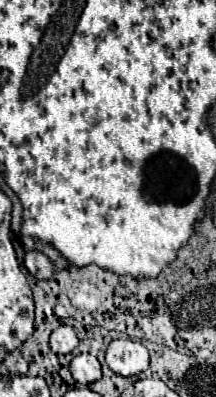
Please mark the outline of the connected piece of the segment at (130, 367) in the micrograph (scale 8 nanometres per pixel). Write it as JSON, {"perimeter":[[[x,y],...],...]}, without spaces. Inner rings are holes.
{"perimeter":[[[130,338],[112,340],[106,350],[106,362],[118,376],[136,376],[148,368],[148,350]]]}

